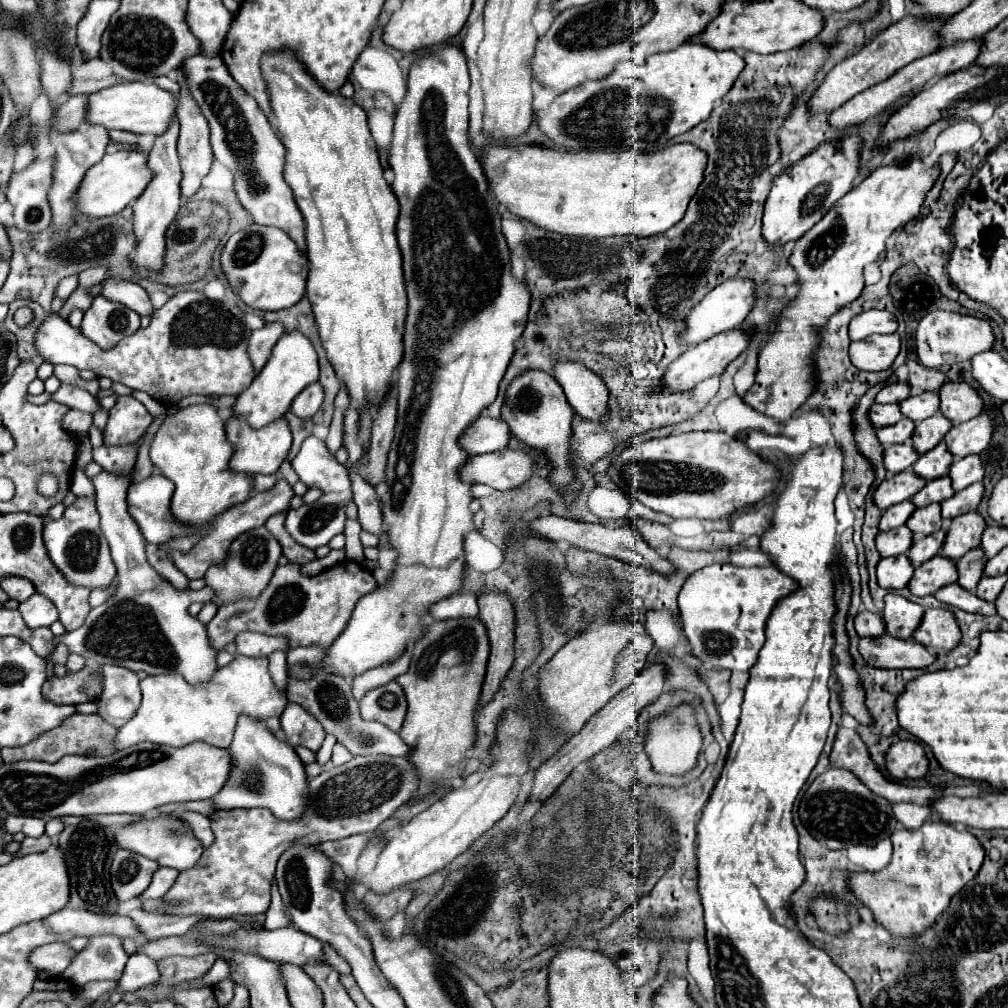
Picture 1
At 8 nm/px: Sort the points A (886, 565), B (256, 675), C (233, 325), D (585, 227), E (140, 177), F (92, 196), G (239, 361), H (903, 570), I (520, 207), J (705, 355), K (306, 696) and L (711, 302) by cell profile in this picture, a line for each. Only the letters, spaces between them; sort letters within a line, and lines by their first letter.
A H
B
C G
D I
E F
J
K
L

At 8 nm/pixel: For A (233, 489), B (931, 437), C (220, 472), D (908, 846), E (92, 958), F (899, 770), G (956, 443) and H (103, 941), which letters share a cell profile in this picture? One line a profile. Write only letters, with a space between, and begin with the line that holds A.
A C
B
D
E H
F
G

